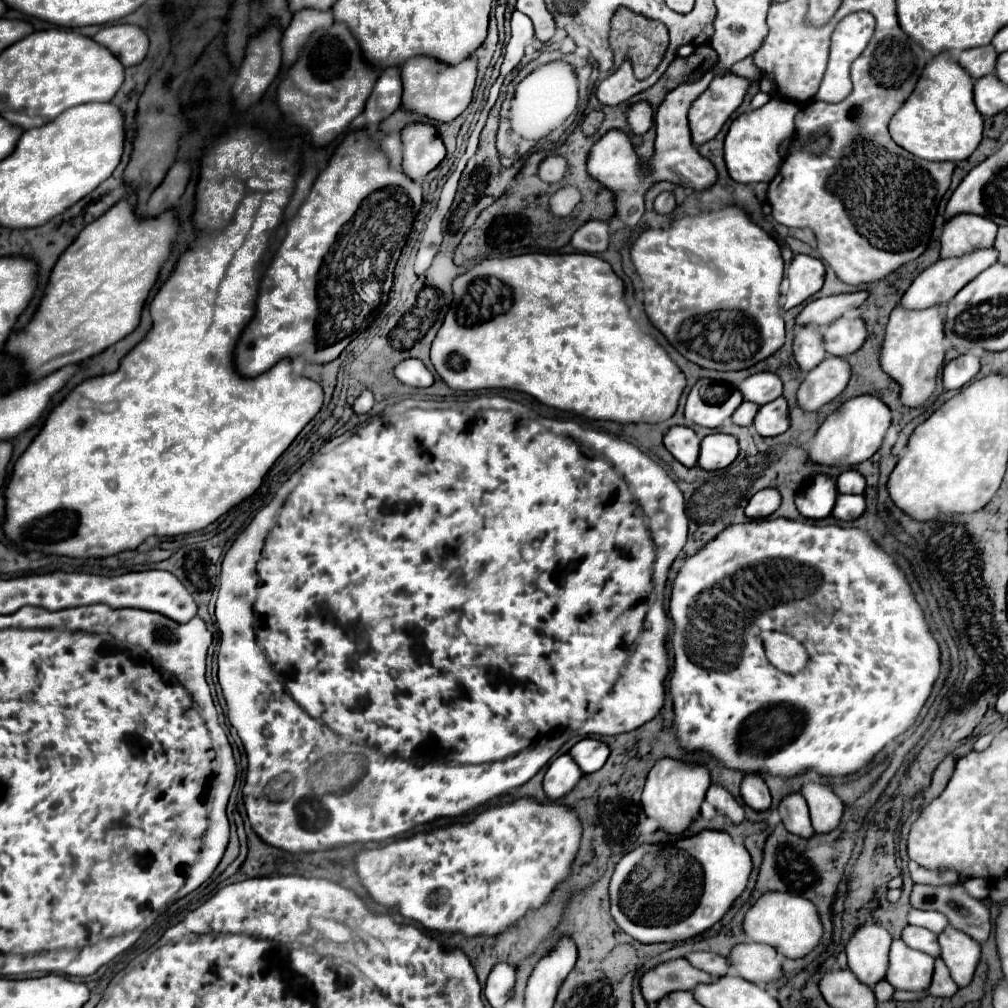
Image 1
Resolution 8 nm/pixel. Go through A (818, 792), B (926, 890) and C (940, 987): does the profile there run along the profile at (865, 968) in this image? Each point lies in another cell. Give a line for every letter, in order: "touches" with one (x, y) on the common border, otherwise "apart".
A: apart
B: apart
C: apart

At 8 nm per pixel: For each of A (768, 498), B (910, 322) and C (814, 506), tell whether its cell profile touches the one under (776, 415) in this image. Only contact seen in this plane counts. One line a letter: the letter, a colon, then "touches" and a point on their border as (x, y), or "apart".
A: apart
B: apart
C: apart

